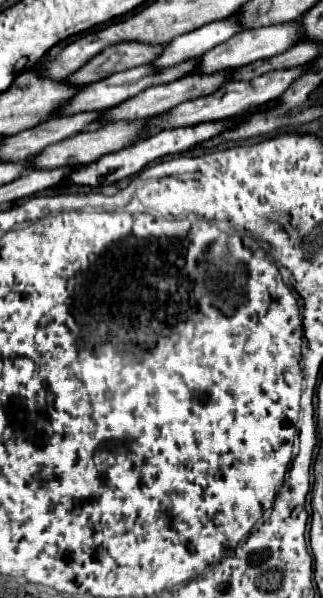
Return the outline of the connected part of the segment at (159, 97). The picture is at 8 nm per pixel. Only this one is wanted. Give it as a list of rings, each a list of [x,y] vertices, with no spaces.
[[[226,70],[226,72],[216,72],[216,76],[184,76],[184,80],[176,80],[172,84],[162,84],[158,88],[148,88],[148,92],[140,92],[140,96],[134,96],[130,100],[124,100],[122,104],[114,106],[112,110],[108,110],[104,114],[106,122],[116,122],[116,120],[138,120],[138,118],[148,118],[148,116],[156,116],[156,114],[164,114],[168,112],[168,108],[174,108],[176,104],[200,98],[200,96],[208,96],[216,90],[220,90],[220,86],[224,86],[228,80],[232,80],[234,70]]]

